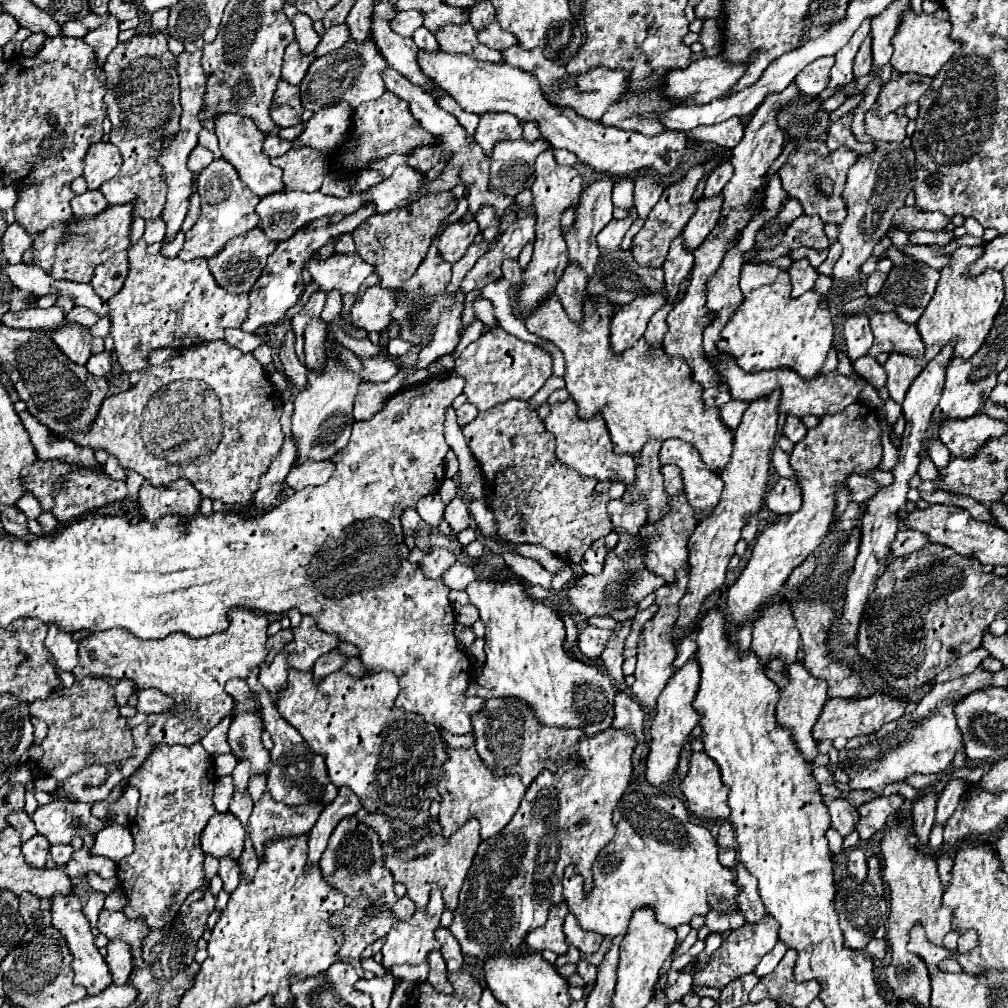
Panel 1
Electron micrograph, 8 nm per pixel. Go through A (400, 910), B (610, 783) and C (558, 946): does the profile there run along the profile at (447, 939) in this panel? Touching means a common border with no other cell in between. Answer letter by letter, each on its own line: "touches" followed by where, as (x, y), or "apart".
A: apart
B: touches (457, 941)
C: apart

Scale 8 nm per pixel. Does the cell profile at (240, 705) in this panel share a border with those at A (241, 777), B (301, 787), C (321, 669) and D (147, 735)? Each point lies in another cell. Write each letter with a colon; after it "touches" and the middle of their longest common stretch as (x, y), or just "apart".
A: touches (248, 762)
B: touches (261, 717)
C: apart
D: touches (229, 693)

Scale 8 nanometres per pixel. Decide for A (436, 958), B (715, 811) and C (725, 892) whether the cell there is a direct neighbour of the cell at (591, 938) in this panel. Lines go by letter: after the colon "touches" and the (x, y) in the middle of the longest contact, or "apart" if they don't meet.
A: apart
B: apart
C: touches (584, 927)

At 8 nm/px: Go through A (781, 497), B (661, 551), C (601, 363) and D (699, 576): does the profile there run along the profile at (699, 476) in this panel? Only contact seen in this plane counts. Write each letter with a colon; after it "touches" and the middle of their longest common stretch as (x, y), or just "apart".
A: apart
B: touches (683, 489)
C: touches (697, 449)
D: touches (719, 500)

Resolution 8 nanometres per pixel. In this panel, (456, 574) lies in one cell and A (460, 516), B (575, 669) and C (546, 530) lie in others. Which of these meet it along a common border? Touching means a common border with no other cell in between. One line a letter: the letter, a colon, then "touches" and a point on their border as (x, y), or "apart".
A: apart
B: touches (470, 583)
C: apart

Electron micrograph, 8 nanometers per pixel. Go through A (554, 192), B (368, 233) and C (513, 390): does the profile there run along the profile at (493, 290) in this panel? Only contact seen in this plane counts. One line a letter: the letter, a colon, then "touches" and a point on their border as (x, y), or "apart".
A: touches (513, 301)
B: apart
C: touches (515, 336)

